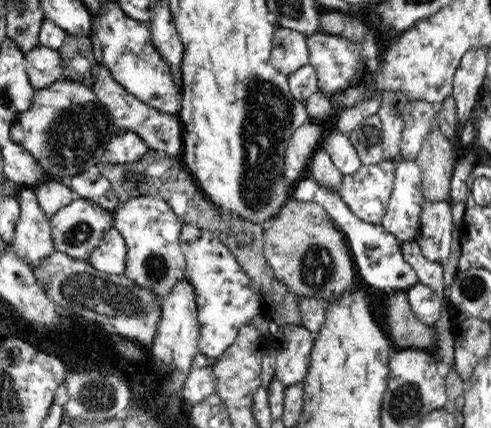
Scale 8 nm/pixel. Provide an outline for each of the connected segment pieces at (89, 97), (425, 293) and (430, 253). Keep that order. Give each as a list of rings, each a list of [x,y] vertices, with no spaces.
[[[63,79],[34,91],[31,107],[17,116],[10,136],[32,153],[48,180],[70,187],[74,176],[103,161],[108,140],[117,129],[108,107],[90,87]]]
[[[420,282],[410,286],[405,292],[410,307],[416,313],[418,320],[434,327],[442,313],[442,304],[438,293]]]
[[[448,200],[423,201],[420,237],[414,241],[419,245],[422,260],[442,263],[448,258],[452,226],[452,211]]]

